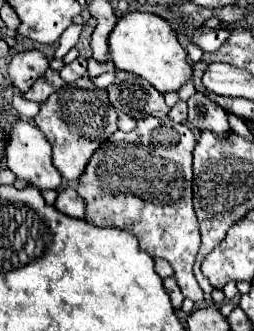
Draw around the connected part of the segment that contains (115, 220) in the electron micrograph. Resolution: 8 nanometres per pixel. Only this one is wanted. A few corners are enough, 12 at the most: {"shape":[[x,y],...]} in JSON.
{"shape":[[167,116],[117,130],[77,192],[201,302],[195,136]]}

